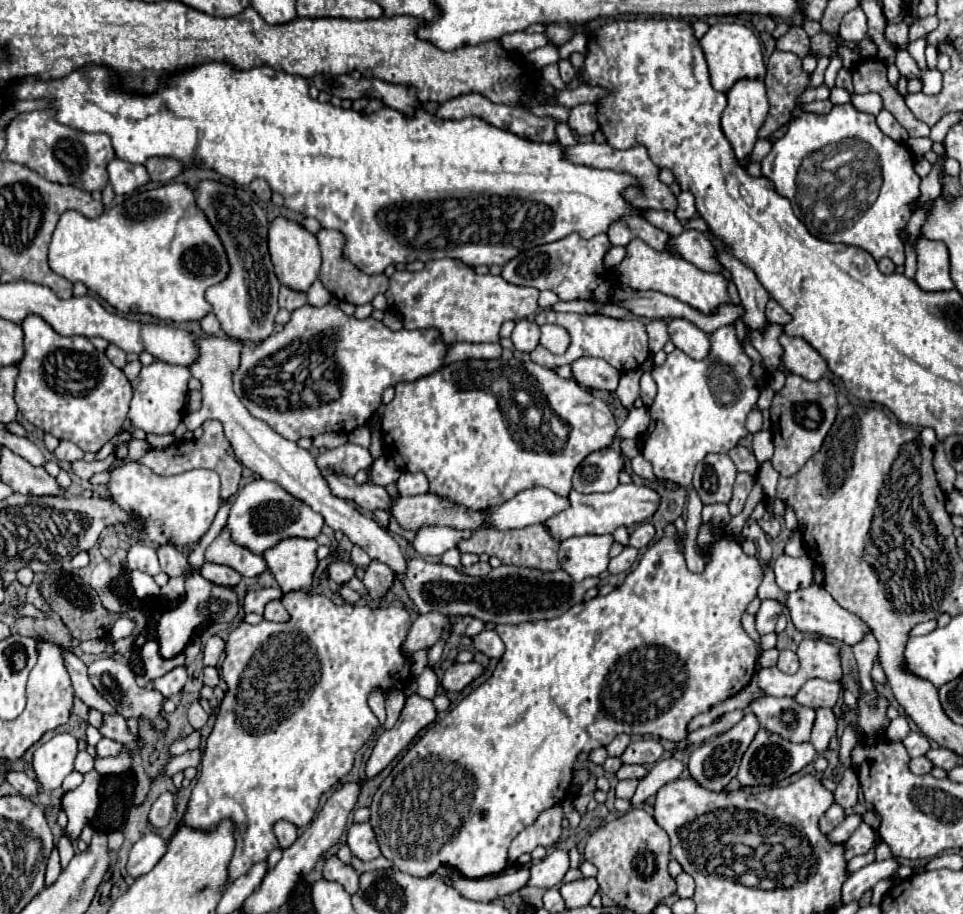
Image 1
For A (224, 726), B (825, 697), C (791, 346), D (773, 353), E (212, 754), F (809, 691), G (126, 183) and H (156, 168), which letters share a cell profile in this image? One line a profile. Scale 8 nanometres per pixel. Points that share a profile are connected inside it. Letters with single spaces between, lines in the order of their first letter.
A E
B F
C
D
G
H

